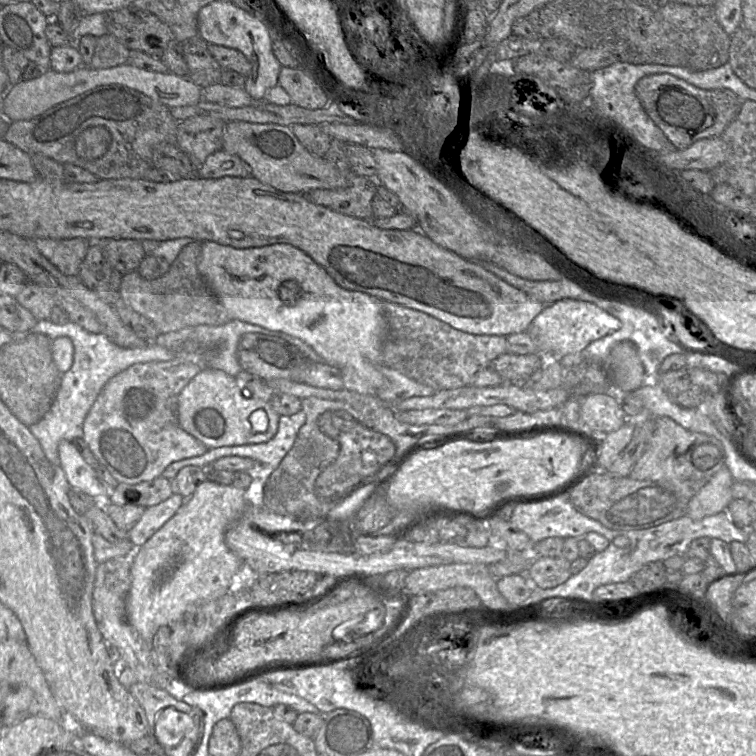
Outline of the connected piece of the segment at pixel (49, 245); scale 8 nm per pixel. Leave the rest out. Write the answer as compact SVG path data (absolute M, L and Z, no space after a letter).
M37 238L33 242L40 253L61 273L68 276L78 276L92 241L85 238Z

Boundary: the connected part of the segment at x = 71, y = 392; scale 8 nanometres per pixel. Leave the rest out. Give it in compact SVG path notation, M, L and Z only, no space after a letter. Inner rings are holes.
M48 319L39 320L28 330L30 334L45 334L54 340L68 337L74 346L74 358L71 368L62 374L61 383L49 411L37 423L29 427L39 441L46 457L60 465L58 446L63 440L72 441L82 438L86 416L107 382L128 367L137 363L167 361L177 355L177 350L165 348L155 342L147 347L124 348L113 343L104 333L92 333L73 321L58 325Z

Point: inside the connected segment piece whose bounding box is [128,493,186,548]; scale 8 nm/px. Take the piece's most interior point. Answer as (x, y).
(154, 517)

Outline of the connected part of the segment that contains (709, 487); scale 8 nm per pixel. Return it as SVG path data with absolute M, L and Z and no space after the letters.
M723 466L710 480L689 500L687 516L700 520L707 516L725 511L732 499L734 479L729 469Z

